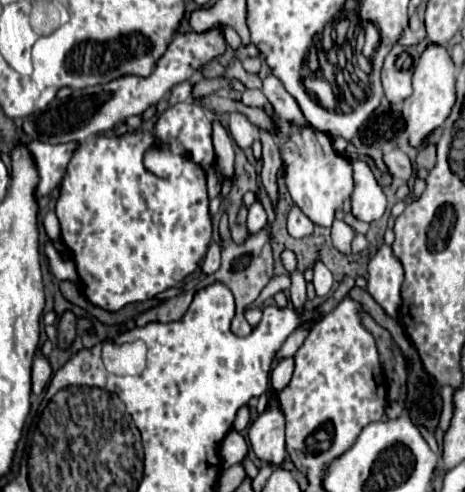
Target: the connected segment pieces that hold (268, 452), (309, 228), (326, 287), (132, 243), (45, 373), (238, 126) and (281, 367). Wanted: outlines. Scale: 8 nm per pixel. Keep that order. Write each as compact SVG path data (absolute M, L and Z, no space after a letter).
M276 399L268 401L266 411L250 425L250 447L254 455L268 465L282 465L286 461L284 445L284 415L278 409Z
M296 205L288 213L288 233L292 237L306 237L314 233L314 223Z
M316 263L312 283L314 283L314 289L316 289L316 297L324 297L332 289L332 273L322 263Z
M134 131L124 135L92 135L78 143L60 183L56 215L60 219L62 241L72 253L86 299L110 313L116 313L130 303L154 299L158 293L182 283L200 267L204 253L212 243L206 171L186 155L184 181L168 187L168 179L160 179L144 169L144 153L154 145L158 147L154 133Z
M40 353L36 355L34 359L34 365L32 365L32 393L38 395L44 391L44 387L48 385L52 377L52 367L50 367L50 361Z
M230 113L228 129L230 129L230 135L234 137L234 141L236 141L242 149L246 149L246 147L252 145L256 127L248 121L248 117L244 117L242 113Z
M286 357L282 359L274 369L272 369L272 375L270 375L270 381L272 381L272 387L276 391L284 389L292 377L292 371L294 371L294 359L292 357Z

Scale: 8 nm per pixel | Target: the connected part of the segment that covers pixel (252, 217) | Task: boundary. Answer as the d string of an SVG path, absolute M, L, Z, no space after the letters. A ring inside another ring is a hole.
M256 201L256 203L250 207L250 211L248 211L248 233L250 233L250 235L252 235L252 233L258 233L260 229L266 227L266 223L268 223L266 211L264 211L262 203Z

